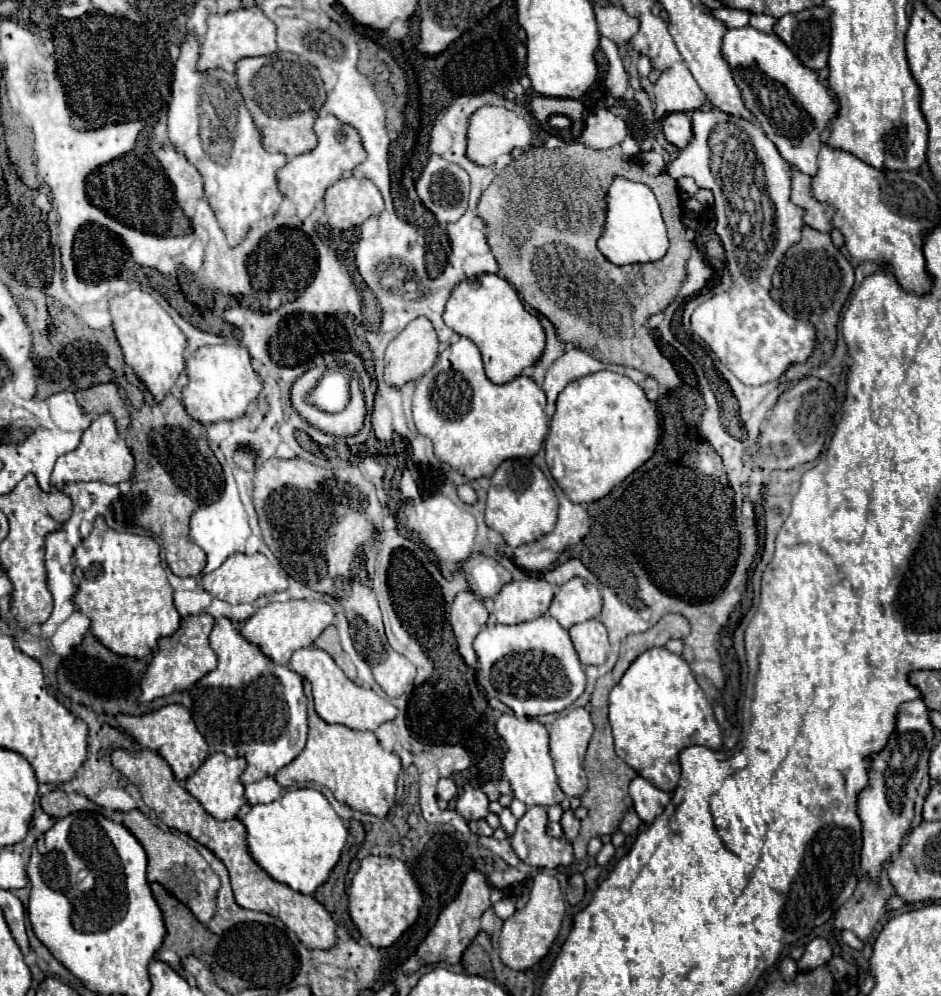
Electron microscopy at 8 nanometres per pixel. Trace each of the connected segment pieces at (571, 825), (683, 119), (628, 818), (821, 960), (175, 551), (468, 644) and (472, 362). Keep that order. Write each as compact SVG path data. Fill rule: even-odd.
M572 810L564 812L560 824L562 824L562 830L564 830L564 838L566 838L568 842L574 842L574 838L578 836L578 830L580 830L580 820L574 818Z
M672 112L672 114L664 116L662 132L670 144L674 144L678 150L682 150L692 138L690 116L686 112Z
M630 810L630 812L624 816L620 830L622 830L626 836L630 836L630 834L634 834L634 832L640 828L640 824L642 824L642 820L638 818L638 814L636 814L634 810Z
M816 938L816 940L812 940L812 942L806 946L802 958L798 960L798 972L816 970L816 968L824 966L830 958L832 958L830 944L828 944L824 938Z
M132 370L126 372L126 378L144 394L144 406L140 410L134 410L126 398L124 388L120 388L120 396L130 408L128 412L132 420L132 430L128 434L128 444L136 460L130 496L146 498L136 522L140 528L150 528L150 532L154 532L164 542L166 564L176 576L198 576L206 566L206 554L188 536L190 514L198 506L210 504L220 496L224 486L222 466L208 448L204 426L186 414L180 400L168 394L158 406L154 406L150 392L142 386Z
M470 590L460 592L452 602L450 624L458 642L458 650L468 666L474 666L478 662L476 652L472 648L472 640L484 628L486 620L488 620L488 610Z
M460 338L440 352L436 364L416 382L414 390L414 424L418 432L432 440L434 454L440 462L448 464L466 480L492 476L494 470L508 458L532 458L544 444L548 432L546 396L542 388L528 376L516 376L506 384L494 384L486 378L482 368L480 350L468 338Z

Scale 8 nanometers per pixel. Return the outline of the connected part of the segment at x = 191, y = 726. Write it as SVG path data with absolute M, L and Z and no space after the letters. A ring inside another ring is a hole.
M170 704L156 712L148 712L140 716L116 714L114 718L116 718L118 726L124 728L126 732L130 732L142 748L152 750L158 756L162 756L170 764L174 776L180 782L188 780L202 766L202 762L208 758L208 744L196 730L196 724L194 724L190 712L182 704Z

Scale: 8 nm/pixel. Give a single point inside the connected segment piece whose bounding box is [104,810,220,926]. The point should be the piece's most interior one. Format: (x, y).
(176, 865)

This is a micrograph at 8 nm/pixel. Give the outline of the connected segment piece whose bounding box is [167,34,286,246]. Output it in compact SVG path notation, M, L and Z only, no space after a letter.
M186 34L180 58L174 66L172 97L168 104L168 138L202 174L206 198L226 232L228 244L236 246L246 238L250 224L274 216L278 210L284 196L276 186L276 170L286 164L286 156L264 150L260 132L238 92L234 74L224 70L196 70L198 48L196 36Z

